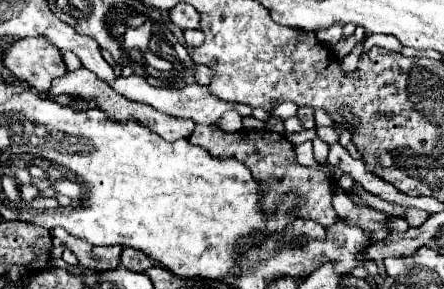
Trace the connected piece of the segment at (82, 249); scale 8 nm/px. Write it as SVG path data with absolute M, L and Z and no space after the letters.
M61 227L53 229L53 237L57 237L65 247L69 247L77 255L81 265L85 265L89 269L107 271L107 269L115 269L119 265L119 255L121 255L121 249L123 249L119 245L115 245L115 247L95 247L95 245L89 245L85 241L71 237Z

